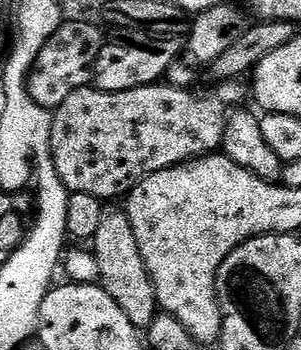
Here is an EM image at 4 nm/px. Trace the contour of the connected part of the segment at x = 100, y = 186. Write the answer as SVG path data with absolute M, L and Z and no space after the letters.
M220 83L209 93L191 93L188 89L164 84L134 87L130 91L102 91L85 87L74 91L74 95L69 95L55 109L51 114L50 155L54 159L54 171L58 171L58 177L69 193L94 195L100 201L112 203L127 198L142 179L182 165L185 161L215 154L223 146L230 111L235 110L239 106L236 104L246 97L245 90L243 93L236 83Z

